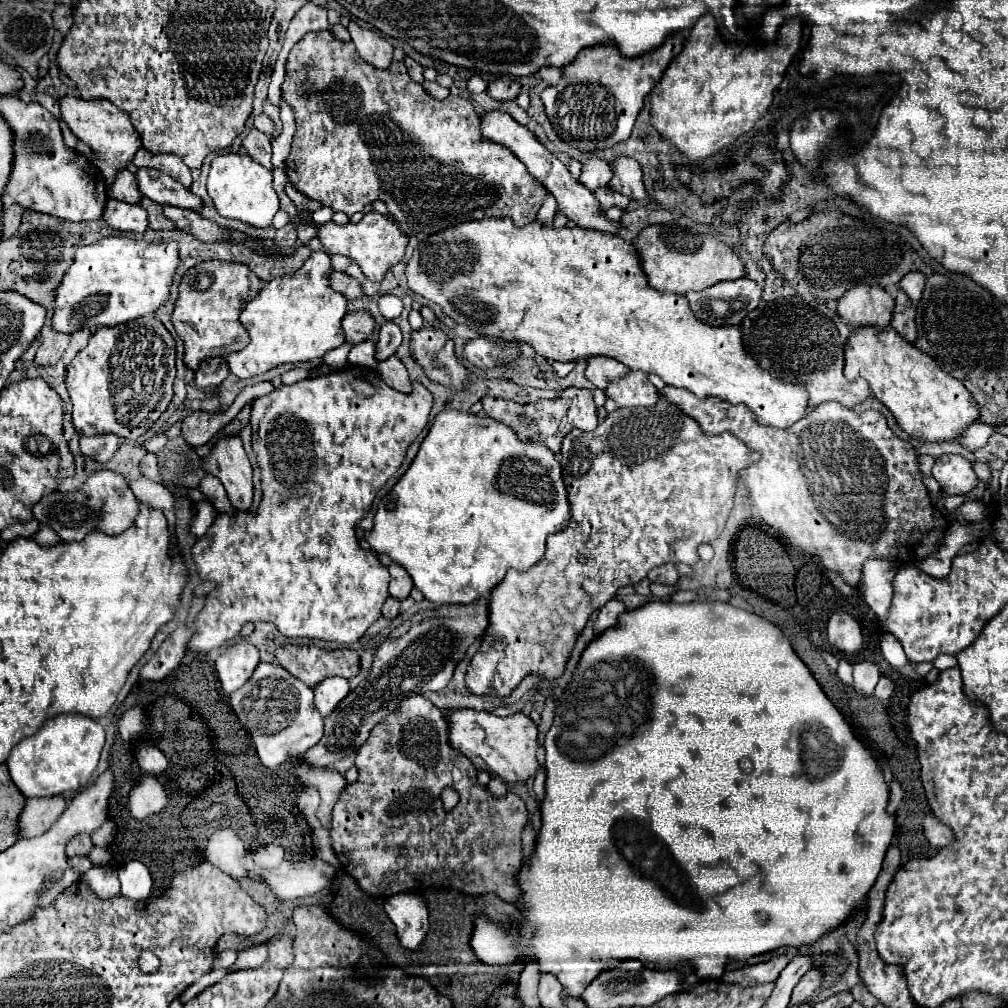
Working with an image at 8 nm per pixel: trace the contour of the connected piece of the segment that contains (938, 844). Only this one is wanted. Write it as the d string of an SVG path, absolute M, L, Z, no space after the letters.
M928 814L928 816L924 818L924 836L926 836L928 844L934 846L934 848L944 848L946 844L952 842L952 832L950 832L950 828L948 828L946 824L942 824L942 822L940 822L936 816L932 816L932 814Z

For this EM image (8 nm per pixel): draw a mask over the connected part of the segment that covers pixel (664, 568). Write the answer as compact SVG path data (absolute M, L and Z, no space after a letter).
M662 564L658 568L654 568L648 574L650 582L662 582L662 584L676 584L678 582L678 570L674 564Z

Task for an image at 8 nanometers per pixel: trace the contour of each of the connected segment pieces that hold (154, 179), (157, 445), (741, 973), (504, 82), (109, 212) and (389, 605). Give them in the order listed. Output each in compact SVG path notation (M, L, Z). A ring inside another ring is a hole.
M140 168L136 176L142 188L142 194L156 204L170 204L176 208L186 208L186 210L196 210L196 212L200 212L204 206L196 194L186 190L182 184L178 184L178 180L170 178L164 172Z
M162 433L159 435L155 435L151 439L145 441L143 445L148 453L156 454L164 448L167 440L167 436Z
M786 956L772 958L770 962L760 962L756 966L750 966L746 970L736 970L736 972L726 972L722 980L728 984L742 984L742 986L756 986L756 984L766 984L766 982L776 982L784 966L788 964Z
M496 78L494 82L488 84L488 90L490 98L494 100L500 100L500 102L506 102L506 100L516 100L516 96L520 94L520 82L514 80L514 78Z
M108 198L102 218L110 228L120 232L144 234L144 230L148 228L148 214L142 206L122 204L120 200L114 200L114 198Z
M390 596L390 598L384 602L384 606L382 606L382 616L388 618L388 620L394 620L394 618L398 616L398 610L400 610L400 602Z

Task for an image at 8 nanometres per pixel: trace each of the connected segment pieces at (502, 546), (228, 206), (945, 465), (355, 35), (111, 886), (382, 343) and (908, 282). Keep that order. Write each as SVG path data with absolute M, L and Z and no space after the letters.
M444 410L440 412L424 442L420 444L420 450L410 464L408 472L398 480L398 484L392 488L390 496L380 502L378 512L374 516L374 528L372 532L366 532L366 540L376 552L384 552L392 558L392 562L398 562L400 566L406 568L406 572L412 576L414 586L424 594L426 600L442 606L442 604L472 604L480 598L488 598L490 590L502 582L506 576L506 570L516 568L516 570L528 570L530 566L538 564L546 552L546 538L554 532L560 532L568 526L570 522L570 502L568 502L568 490L562 478L562 466L556 462L552 450L544 446L542 442L530 442L530 440L520 440L514 430L510 430L506 424L490 418L490 416L474 416L468 412L460 410Z
M220 154L212 160L208 174L208 194L214 200L220 216L234 218L256 228L270 226L274 214L278 212L278 196L272 186L272 172L250 160L246 154Z
M940 456L932 468L932 474L938 480L942 492L948 496L964 496L978 486L978 476L964 456Z
M356 22L348 24L348 32L352 36L352 42L358 50L358 54L362 56L362 60L370 62L376 68L388 68L392 62L392 44L382 38L380 34L366 30L362 26L358 26Z
M94 866L86 874L82 874L82 882L86 882L98 898L114 898L120 894L118 872L112 868Z
M386 322L382 328L380 328L380 338L376 342L376 354L374 358L376 360L386 360L390 358L398 346L402 342L402 332L400 328L394 324L394 322Z
M908 272L908 274L900 280L900 288L906 290L906 294L914 300L914 304L920 300L924 286L926 286L926 278L924 278L922 272Z

